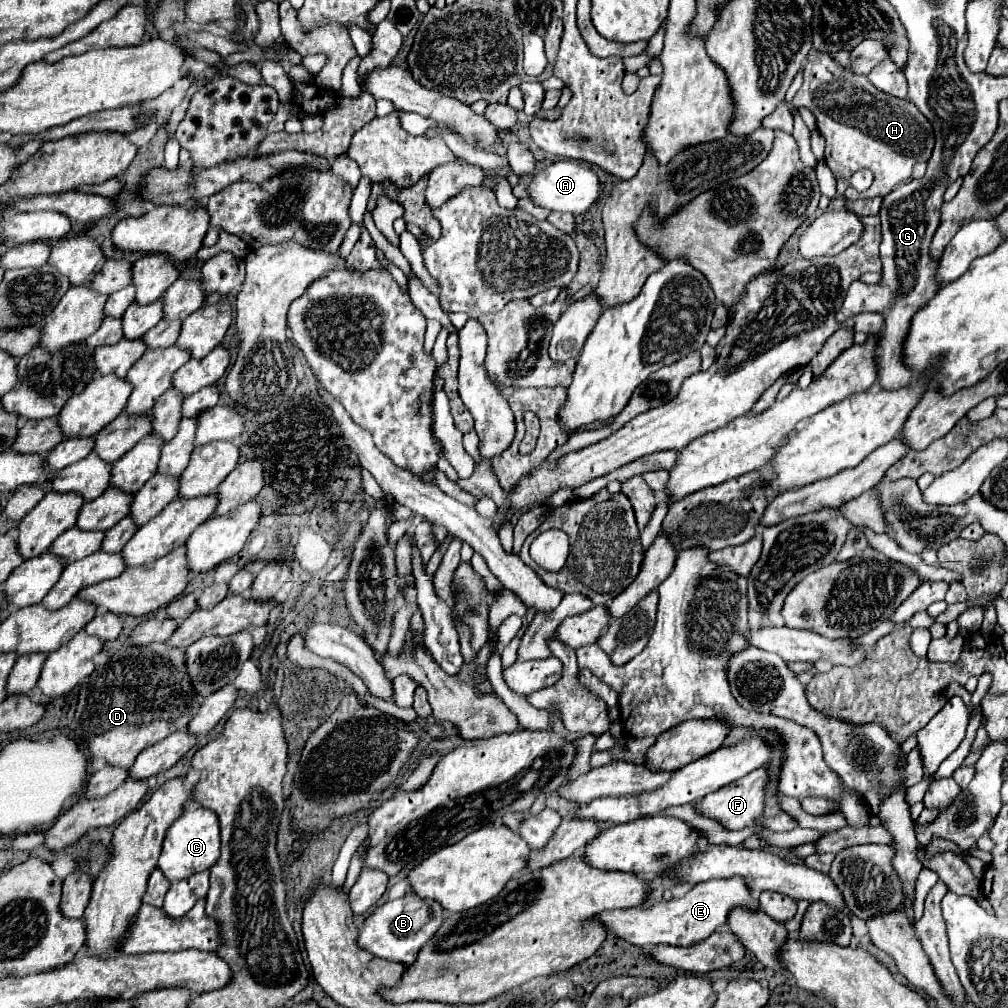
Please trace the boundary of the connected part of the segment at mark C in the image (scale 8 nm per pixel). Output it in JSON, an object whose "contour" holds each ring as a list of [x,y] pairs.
{"contour":[[[195,808],[179,816],[167,830],[163,850],[157,862],[157,868],[163,872],[163,876],[169,882],[185,880],[191,874],[209,870],[219,856],[219,820],[215,812],[209,812],[207,808]]]}

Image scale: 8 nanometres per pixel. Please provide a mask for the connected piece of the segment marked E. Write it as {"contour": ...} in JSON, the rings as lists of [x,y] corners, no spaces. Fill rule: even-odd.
{"contour":[[[727,878],[727,880],[705,880],[695,884],[683,898],[671,898],[667,902],[659,902],[651,908],[627,908],[627,910],[609,910],[601,912],[593,920],[597,920],[607,932],[615,932],[615,936],[641,946],[649,948],[653,944],[695,944],[697,940],[705,940],[705,936],[713,934],[719,926],[727,922],[729,910],[741,906],[749,910],[757,910],[757,900],[753,900],[749,888],[745,888],[745,880]]]}

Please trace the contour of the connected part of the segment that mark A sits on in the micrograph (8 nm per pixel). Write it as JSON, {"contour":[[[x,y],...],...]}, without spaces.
{"contour":[[[559,160],[553,164],[541,166],[535,174],[531,184],[527,186],[529,198],[547,210],[559,210],[559,212],[571,212],[571,214],[583,214],[601,194],[601,184],[597,180],[597,174],[579,162]]]}

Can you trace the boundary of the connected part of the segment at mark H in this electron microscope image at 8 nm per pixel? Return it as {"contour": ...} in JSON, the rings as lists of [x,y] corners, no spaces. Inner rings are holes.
{"contour":[[[811,50],[807,54],[807,64],[805,64],[805,80],[803,86],[799,88],[797,96],[793,98],[793,106],[807,106],[815,120],[817,120],[817,130],[825,138],[825,162],[833,170],[837,178],[851,178],[857,170],[867,168],[875,174],[873,186],[865,192],[857,192],[855,188],[847,188],[845,196],[847,200],[857,200],[857,198],[875,198],[875,196],[885,196],[889,194],[895,186],[907,182],[911,178],[911,168],[917,162],[927,162],[931,158],[933,146],[935,146],[935,134],[931,124],[925,120],[925,116],[911,104],[907,98],[895,98],[889,96],[881,90],[877,90],[865,76],[859,76],[843,66],[839,66],[829,54]]]}

